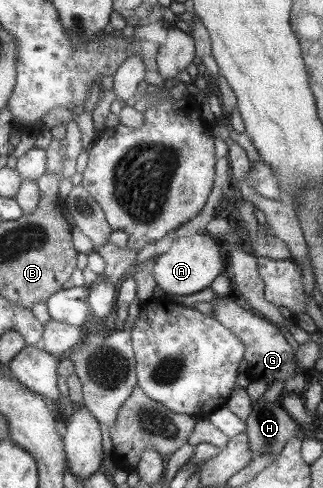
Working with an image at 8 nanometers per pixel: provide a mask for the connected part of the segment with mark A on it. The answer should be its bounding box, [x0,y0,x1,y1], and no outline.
[152,233,224,297]

